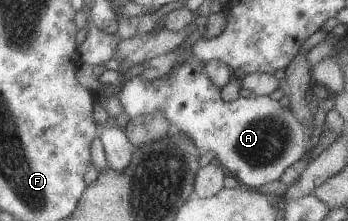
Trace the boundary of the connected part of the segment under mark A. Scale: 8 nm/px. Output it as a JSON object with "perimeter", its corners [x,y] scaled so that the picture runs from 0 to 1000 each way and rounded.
{"perimeter":[[[546,244],[532,249],[520,290],[497,294],[474,348],[457,339],[457,357],[428,376],[402,339],[376,353],[345,398],[333,443],[371,534],[463,498],[491,575],[540,615],[578,688],[612,692],[612,724],[649,787],[730,860],[802,814],[833,747],[853,751],[920,615],[899,543],[871,561],[845,529],[830,480],[807,484],[770,434],[721,430],[707,448],[687,434],[664,462],[641,457],[632,407],[592,348],[586,294]]]}

